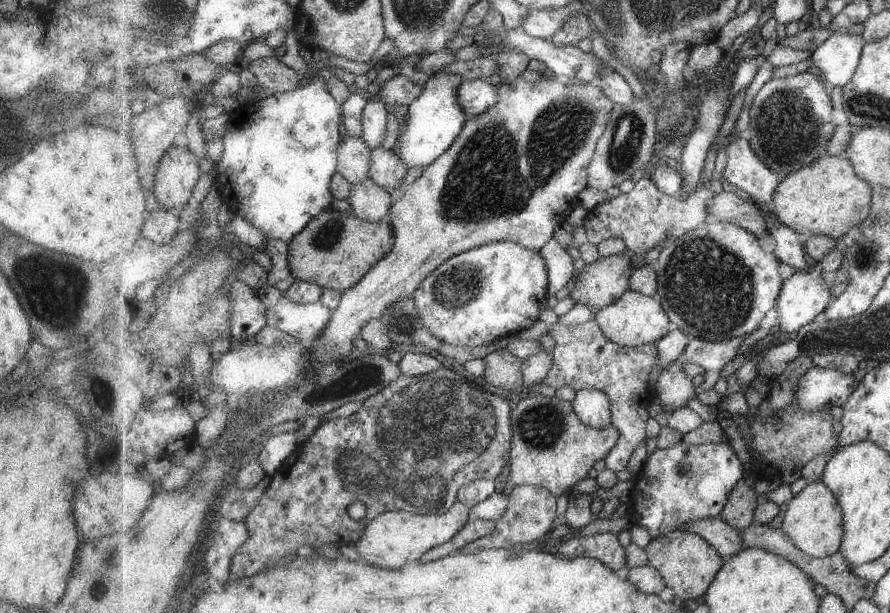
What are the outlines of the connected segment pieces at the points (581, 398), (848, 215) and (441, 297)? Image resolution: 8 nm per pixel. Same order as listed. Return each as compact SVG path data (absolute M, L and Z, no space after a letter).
M583 388L573 400L575 414L591 428L607 428L612 424L611 400L597 388Z
M823 156L811 162L805 168L783 177L779 187L775 190L774 206L770 209L778 221L785 226L790 226L799 234L806 237L805 250L807 256L819 264L830 252L839 246L841 240L853 227L858 227L865 222L871 214L871 200L873 200L872 186L858 176L853 162L847 157Z
M498 241L473 248L453 256L423 280L415 292L414 300L420 309L426 326L443 343L452 346L487 346L497 338L518 335L531 326L539 325L539 314L548 299L549 272L547 262L539 251L527 249L511 241Z

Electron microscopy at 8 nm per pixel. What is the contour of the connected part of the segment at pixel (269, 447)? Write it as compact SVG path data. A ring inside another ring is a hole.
M297 432L281 433L272 439L269 439L265 444L263 450L258 456L263 470L267 472L267 477L273 477L275 472L285 464L285 460L295 453L299 446L299 434Z

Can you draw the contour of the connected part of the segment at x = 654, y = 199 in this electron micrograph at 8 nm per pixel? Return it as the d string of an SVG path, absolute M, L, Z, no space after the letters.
M643 177L634 184L628 193L622 193L617 198L607 200L604 204L589 210L585 230L592 244L599 245L609 239L620 239L629 248L630 254L645 256L657 252L663 247L667 238L679 232L691 232L702 226L709 218L709 208L715 198L715 193L707 189L697 189L685 200L667 196L660 192L652 179Z

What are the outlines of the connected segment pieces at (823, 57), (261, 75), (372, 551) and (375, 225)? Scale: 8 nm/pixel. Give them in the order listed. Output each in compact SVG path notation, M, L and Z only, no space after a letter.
M834 33L830 38L827 38L827 42L823 42L821 47L815 50L812 63L819 68L824 81L833 87L843 88L855 75L861 61L861 54L863 54L865 44L868 43L865 42L865 38L863 38L861 34L857 36L857 34Z
M278 55L252 61L247 69L257 78L258 86L268 88L273 93L293 91L303 84L300 72L282 64Z
M456 501L449 512L443 515L412 514L406 511L391 510L383 516L377 516L373 522L367 523L362 529L363 536L357 540L357 550L361 558L373 566L381 568L403 568L407 562L419 560L433 548L442 546L453 540L465 524L470 522L470 509L463 502Z
M331 208L321 212L307 228L289 243L288 262L294 279L311 282L325 289L345 293L355 287L383 258L394 251L394 229L388 217L380 222L363 220L351 212L337 212Z

